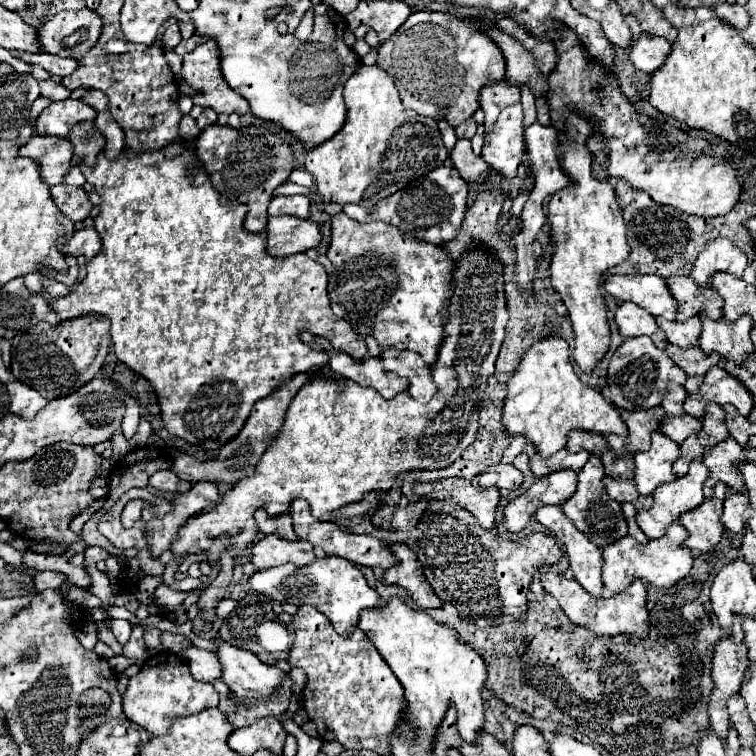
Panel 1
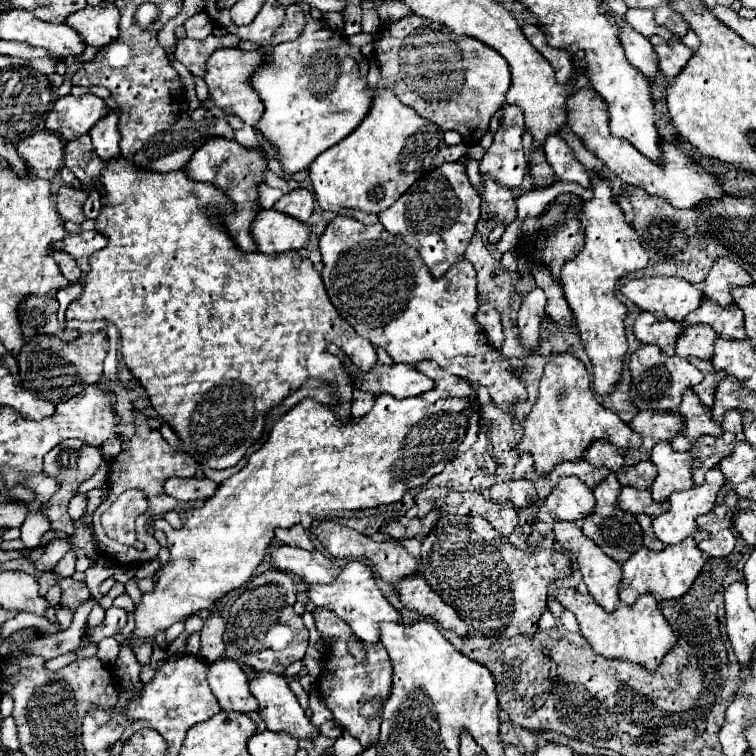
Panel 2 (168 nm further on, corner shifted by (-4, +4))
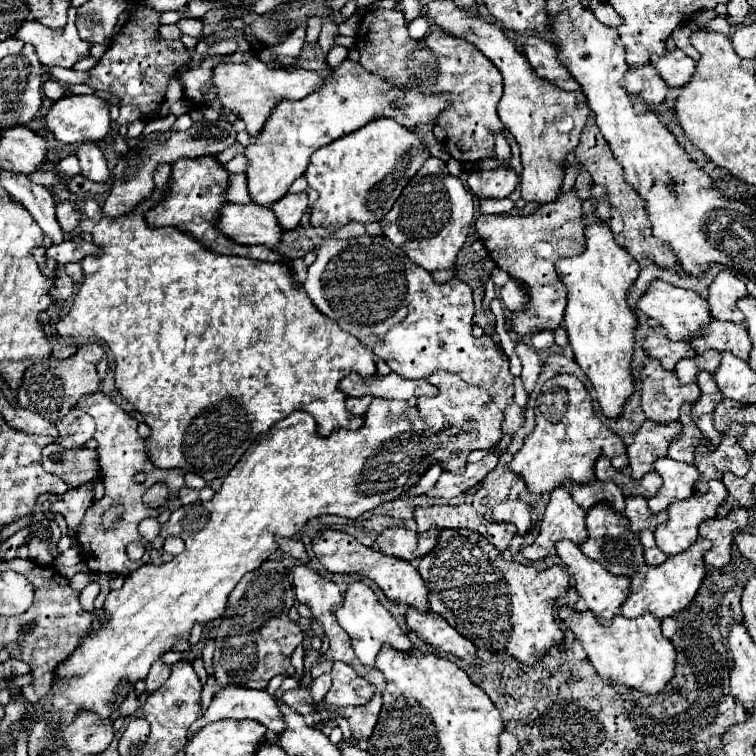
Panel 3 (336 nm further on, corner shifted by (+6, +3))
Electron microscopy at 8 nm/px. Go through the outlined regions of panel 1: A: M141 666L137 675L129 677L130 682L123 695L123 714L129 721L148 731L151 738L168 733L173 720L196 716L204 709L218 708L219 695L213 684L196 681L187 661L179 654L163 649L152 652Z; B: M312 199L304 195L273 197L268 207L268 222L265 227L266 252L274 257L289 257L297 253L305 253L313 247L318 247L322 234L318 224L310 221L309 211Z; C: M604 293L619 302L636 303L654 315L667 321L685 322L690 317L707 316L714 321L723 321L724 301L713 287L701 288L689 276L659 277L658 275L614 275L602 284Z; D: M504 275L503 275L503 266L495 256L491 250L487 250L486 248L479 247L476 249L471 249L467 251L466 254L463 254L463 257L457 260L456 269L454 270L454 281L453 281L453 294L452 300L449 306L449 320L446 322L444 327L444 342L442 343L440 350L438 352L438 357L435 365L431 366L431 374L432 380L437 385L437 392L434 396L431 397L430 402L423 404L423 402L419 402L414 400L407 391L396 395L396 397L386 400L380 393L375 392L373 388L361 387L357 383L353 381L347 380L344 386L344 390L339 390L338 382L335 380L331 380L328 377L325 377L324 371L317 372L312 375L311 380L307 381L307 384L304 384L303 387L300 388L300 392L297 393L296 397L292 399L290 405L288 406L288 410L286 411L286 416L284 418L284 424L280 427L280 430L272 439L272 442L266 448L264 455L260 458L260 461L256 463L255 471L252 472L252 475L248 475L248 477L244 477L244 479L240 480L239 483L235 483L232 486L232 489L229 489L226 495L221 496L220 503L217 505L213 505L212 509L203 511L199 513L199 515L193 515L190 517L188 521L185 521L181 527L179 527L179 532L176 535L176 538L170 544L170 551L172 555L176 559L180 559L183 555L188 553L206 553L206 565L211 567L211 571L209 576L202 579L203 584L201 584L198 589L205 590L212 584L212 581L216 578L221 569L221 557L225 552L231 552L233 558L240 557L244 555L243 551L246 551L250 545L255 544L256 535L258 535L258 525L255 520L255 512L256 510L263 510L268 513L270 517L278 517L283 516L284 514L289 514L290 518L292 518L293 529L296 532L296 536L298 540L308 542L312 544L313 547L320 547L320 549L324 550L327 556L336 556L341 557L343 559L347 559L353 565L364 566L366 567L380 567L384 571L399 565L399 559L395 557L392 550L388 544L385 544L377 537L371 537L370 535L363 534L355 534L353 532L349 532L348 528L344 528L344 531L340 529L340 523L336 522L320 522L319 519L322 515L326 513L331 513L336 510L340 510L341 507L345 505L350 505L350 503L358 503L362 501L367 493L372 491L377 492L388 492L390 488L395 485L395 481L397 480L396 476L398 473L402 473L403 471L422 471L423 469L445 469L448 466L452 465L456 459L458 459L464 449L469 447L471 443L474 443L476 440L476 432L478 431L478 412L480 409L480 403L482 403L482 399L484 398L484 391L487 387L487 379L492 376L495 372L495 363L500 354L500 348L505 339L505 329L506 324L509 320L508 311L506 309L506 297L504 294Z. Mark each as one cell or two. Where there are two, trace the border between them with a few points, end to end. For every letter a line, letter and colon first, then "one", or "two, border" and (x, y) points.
A: one
B: two, border (269, 216), (290, 214), (300, 218), (309, 218)
C: two, border (666, 278), (669, 291), (676, 302), (675, 319)
D: two, border (289, 513), (290, 504), (300, 497), (308, 503), (311, 514), (318, 519)

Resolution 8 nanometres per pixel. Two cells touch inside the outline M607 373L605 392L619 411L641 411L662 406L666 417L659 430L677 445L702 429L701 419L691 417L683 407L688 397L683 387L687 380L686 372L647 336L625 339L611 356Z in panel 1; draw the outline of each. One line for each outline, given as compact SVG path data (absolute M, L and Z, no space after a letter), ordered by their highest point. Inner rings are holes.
M647 336L625 339L617 351L611 356L607 369L608 397L619 411L641 411L661 406L671 382L685 384L687 375L675 361L658 349Z
M671 382L661 403L666 417L659 430L667 435L669 439L675 441L677 445L681 445L681 442L686 438L700 432L703 427L701 419L696 419L686 413L683 406L687 397L688 394L683 384Z

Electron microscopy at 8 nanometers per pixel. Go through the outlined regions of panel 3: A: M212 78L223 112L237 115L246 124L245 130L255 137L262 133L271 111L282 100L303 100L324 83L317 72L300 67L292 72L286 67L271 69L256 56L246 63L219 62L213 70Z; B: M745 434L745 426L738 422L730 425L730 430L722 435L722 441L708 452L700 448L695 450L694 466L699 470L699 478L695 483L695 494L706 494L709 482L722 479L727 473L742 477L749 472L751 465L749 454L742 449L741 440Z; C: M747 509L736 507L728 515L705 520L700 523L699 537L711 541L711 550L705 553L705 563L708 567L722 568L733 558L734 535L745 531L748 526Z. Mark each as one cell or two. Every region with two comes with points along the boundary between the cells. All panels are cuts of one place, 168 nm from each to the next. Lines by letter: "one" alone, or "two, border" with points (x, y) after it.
A: one
B: one
C: one

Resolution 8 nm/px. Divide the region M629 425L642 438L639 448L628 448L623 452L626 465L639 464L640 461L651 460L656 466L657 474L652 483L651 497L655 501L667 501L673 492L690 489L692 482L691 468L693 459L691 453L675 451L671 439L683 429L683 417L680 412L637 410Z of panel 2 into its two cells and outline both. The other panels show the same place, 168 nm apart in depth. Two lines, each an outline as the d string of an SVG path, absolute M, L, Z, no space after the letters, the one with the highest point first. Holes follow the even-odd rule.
M637 410L629 425L642 438L639 448L628 448L623 452L626 465L650 460L652 448L658 441L669 441L683 429L680 412Z
M658 441L652 448L650 460L657 470L649 489L655 501L667 501L673 492L694 486L691 475L693 465L691 453L675 451L669 441Z

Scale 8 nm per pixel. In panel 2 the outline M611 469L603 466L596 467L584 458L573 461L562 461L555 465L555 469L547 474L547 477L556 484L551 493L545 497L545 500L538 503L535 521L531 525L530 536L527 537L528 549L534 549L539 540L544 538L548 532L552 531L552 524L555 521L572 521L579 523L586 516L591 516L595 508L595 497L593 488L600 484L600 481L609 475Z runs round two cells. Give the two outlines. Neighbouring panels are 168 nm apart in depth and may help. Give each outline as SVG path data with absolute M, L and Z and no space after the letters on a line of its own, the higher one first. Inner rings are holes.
M584 458L573 461L562 461L560 464L555 465L555 469L547 474L547 477L554 483L559 483L570 476L578 477L590 489L595 488L600 484L600 481L609 475L611 469L604 468L603 466L596 467Z
M570 476L560 480L551 493L545 497L545 500L538 503L535 521L531 525L530 536L527 537L528 549L534 549L539 540L553 530L552 524L555 524L555 521L561 520L579 523L584 517L591 516L595 508L595 503L593 489L588 488L578 477Z

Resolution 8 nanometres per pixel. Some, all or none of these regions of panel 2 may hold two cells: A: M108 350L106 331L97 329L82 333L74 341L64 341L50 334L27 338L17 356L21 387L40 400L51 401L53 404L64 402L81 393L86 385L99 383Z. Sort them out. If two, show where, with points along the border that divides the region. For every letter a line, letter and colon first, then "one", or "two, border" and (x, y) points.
A: one

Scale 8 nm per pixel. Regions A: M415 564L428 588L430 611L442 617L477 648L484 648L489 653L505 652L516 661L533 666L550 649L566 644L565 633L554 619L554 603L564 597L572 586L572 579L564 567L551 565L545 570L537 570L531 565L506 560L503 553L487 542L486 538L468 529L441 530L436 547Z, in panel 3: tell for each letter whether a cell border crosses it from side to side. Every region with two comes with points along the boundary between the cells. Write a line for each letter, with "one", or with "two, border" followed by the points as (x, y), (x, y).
A: one

